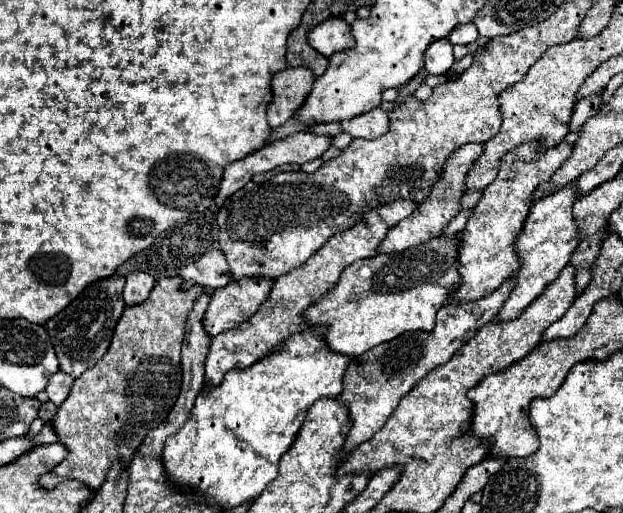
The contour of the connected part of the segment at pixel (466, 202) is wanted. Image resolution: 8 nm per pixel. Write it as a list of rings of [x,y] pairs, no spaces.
[[[476,190],[465,193],[461,199],[461,211],[473,208],[480,200],[483,190]]]

